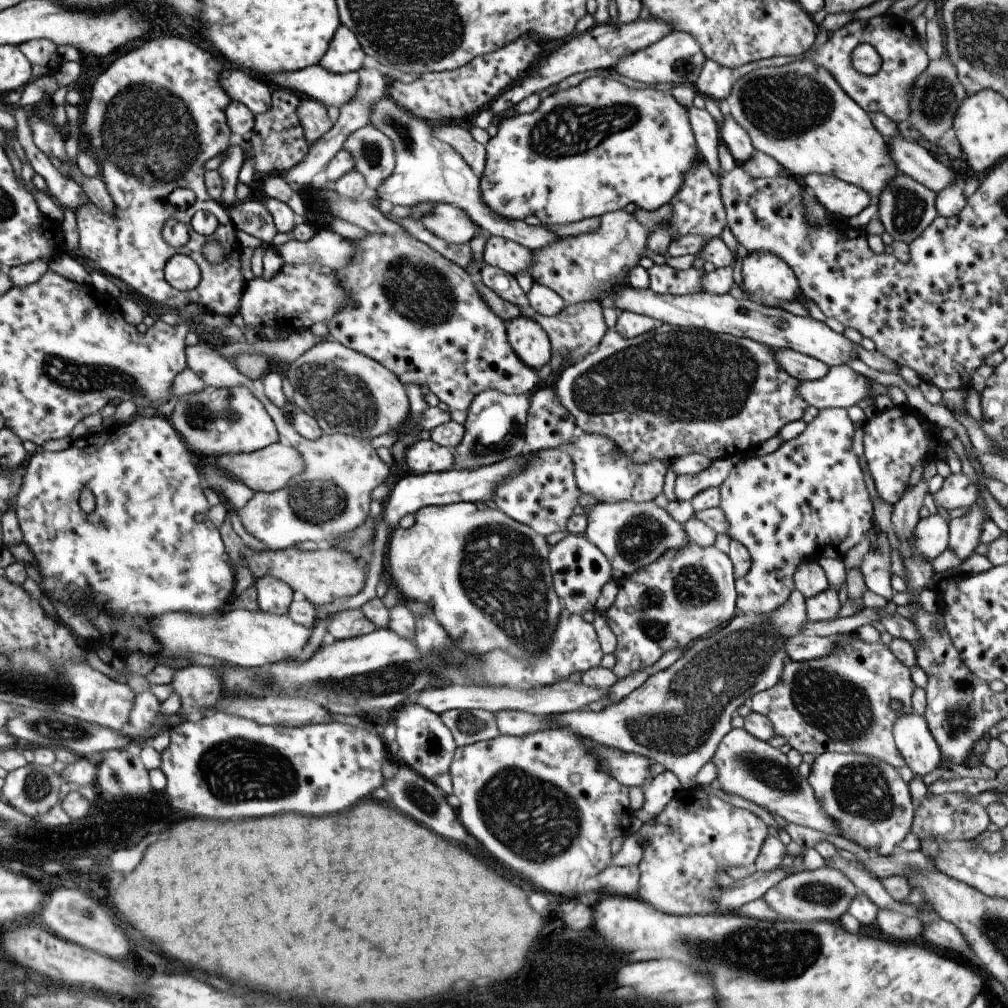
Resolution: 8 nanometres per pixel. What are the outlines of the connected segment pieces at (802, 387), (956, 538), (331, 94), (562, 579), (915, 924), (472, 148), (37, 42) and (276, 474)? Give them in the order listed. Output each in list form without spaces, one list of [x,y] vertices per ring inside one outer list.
[[[838,365],[831,366],[828,374],[816,382],[800,381],[796,392],[810,407],[846,409],[870,396],[870,382],[850,366]]]
[[[978,503],[972,505],[964,516],[950,519],[948,549],[963,561],[972,556],[980,543],[981,527],[985,520],[987,518]]]
[[[319,64],[298,72],[270,74],[265,80],[274,82],[280,88],[292,90],[302,97],[321,102],[325,107],[334,106],[340,109],[348,100],[352,100],[359,86],[357,72],[334,74]]]
[[[568,534],[555,546],[550,546],[548,564],[553,576],[553,586],[563,608],[570,614],[583,616],[590,610],[596,610],[602,586],[613,579],[613,568],[606,555],[583,534]]]
[[[879,908],[874,926],[884,936],[905,942],[922,942],[923,924],[917,917],[908,917],[900,912]]]
[[[446,125],[432,127],[432,134],[438,140],[450,144],[479,177],[484,174],[487,160],[485,145],[478,143],[469,130],[460,126]]]
[[[32,39],[18,44],[24,56],[32,67],[33,79],[43,76],[55,76],[61,68],[62,57],[58,54],[58,47],[52,40]]]
[[[280,442],[252,452],[252,454],[223,454],[220,457],[216,456],[216,463],[224,472],[228,472],[232,478],[244,482],[248,488],[252,488],[253,492],[276,492],[282,490],[294,476],[298,476],[304,472],[306,464],[300,456],[300,452],[292,446],[282,445]]]

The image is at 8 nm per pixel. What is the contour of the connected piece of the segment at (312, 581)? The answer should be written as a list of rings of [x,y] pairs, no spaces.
[[[226,501],[222,503],[228,508],[226,520],[219,528],[222,542],[226,549],[225,554],[234,568],[237,568],[238,565],[247,567],[255,582],[258,582],[264,576],[276,577],[278,580],[286,582],[294,592],[298,590],[303,592],[304,596],[317,608],[322,604],[334,602],[336,598],[355,596],[364,588],[364,582],[366,582],[367,577],[367,564],[362,564],[352,554],[341,551],[336,547],[320,547],[314,551],[302,551],[294,546],[279,551],[254,552],[235,533],[234,527],[230,522],[230,504]]]

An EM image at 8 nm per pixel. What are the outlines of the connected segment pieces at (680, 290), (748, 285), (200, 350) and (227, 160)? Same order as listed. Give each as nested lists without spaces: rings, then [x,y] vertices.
[[[666,263],[654,265],[648,269],[649,286],[658,294],[682,296],[702,292],[702,276],[705,272],[689,268],[688,270],[673,269]]]
[[[749,253],[742,260],[742,282],[746,299],[768,306],[768,308],[782,309],[780,304],[801,301],[801,289],[794,271],[778,256],[774,254]]]
[[[198,343],[194,346],[185,344],[187,366],[192,369],[207,386],[214,388],[236,388],[244,386],[264,400],[263,382],[250,380],[245,374],[240,374],[234,365],[222,357],[217,348],[209,347],[206,344]]]
[[[232,144],[225,150],[224,160],[219,166],[219,173],[223,179],[223,190],[220,197],[222,205],[231,208],[237,203],[236,185],[240,181],[240,169],[244,164],[244,150],[240,148],[240,144]]]

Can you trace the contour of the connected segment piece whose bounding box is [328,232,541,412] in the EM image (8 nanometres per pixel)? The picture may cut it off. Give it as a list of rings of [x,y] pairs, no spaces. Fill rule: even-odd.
[[[404,232],[402,234],[370,233],[368,236],[364,236],[362,240],[353,240],[352,244],[354,244],[354,256],[350,260],[350,266],[346,266],[342,270],[336,270],[336,278],[344,286],[344,290],[348,292],[352,304],[340,308],[340,312],[336,312],[336,316],[328,323],[329,339],[336,340],[340,344],[360,354],[369,356],[376,362],[380,362],[380,364],[384,365],[384,368],[394,372],[404,386],[410,386],[410,384],[421,387],[426,386],[432,394],[438,396],[440,402],[444,402],[448,406],[450,411],[460,410],[460,412],[466,412],[476,396],[480,392],[484,392],[484,390],[498,390],[498,392],[502,392],[505,395],[528,395],[541,386],[538,371],[524,364],[524,361],[520,360],[519,356],[516,356],[516,352],[512,350],[512,346],[508,342],[506,323],[490,310],[487,302],[482,300],[482,296],[478,294],[476,285],[473,283],[475,278],[470,276],[465,268],[450,262],[450,260],[432,250],[427,244],[420,242],[413,236],[404,234]]]

